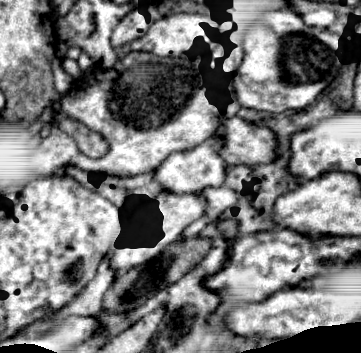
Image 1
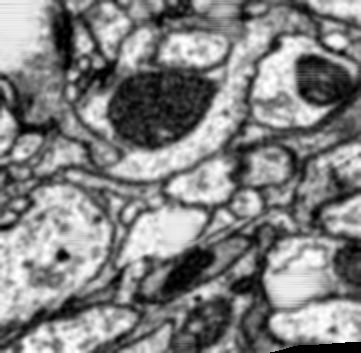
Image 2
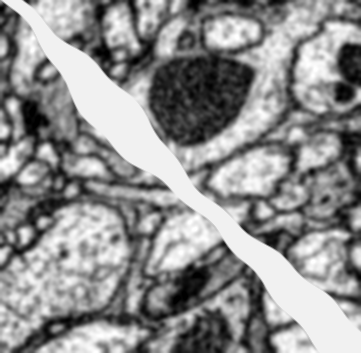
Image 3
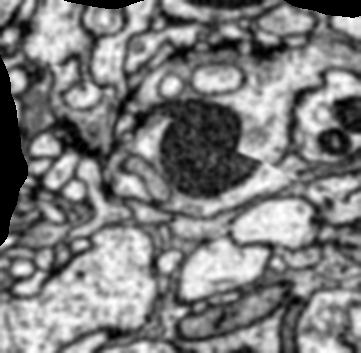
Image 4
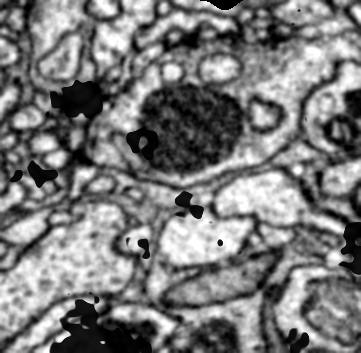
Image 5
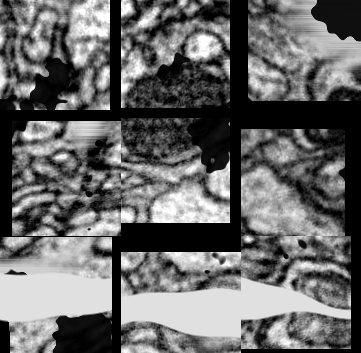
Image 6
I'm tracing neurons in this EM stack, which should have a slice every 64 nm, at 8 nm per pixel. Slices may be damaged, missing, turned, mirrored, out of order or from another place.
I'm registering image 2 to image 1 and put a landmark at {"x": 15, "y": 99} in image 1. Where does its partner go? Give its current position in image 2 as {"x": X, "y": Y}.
{"x": 21, "y": 106}

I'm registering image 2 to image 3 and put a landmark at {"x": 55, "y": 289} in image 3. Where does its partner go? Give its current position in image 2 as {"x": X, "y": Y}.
{"x": 32, "y": 273}

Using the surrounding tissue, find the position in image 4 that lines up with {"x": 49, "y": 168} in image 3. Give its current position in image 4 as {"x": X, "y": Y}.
{"x": 90, "y": 189}

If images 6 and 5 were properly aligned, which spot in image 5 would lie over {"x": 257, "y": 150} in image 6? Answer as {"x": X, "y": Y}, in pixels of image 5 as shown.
{"x": 278, "y": 153}

